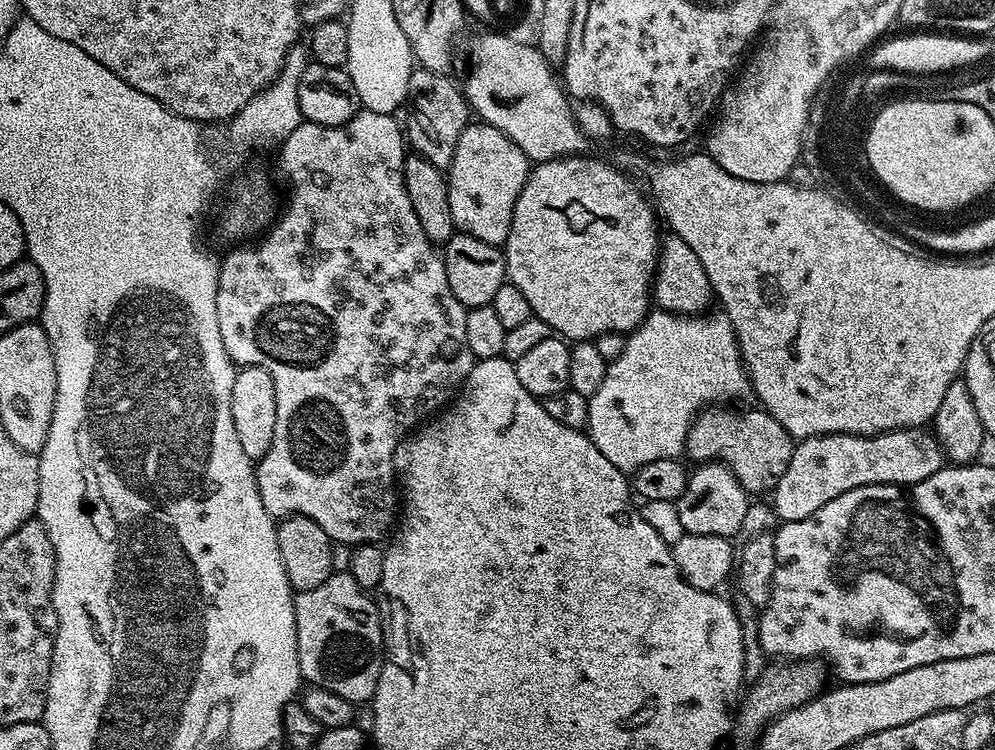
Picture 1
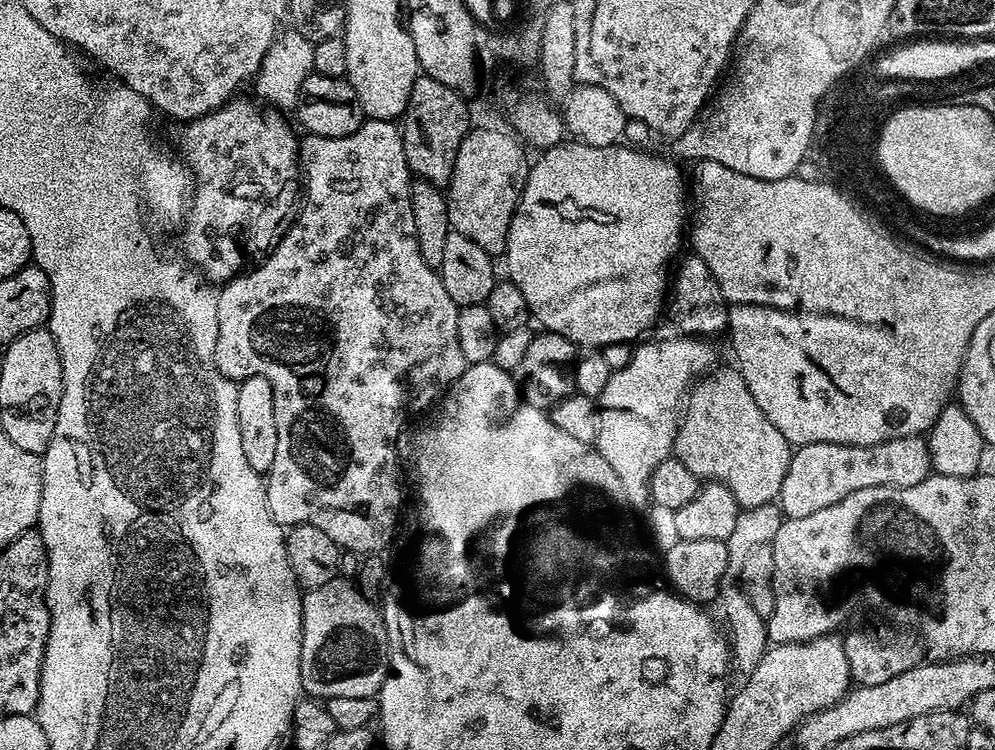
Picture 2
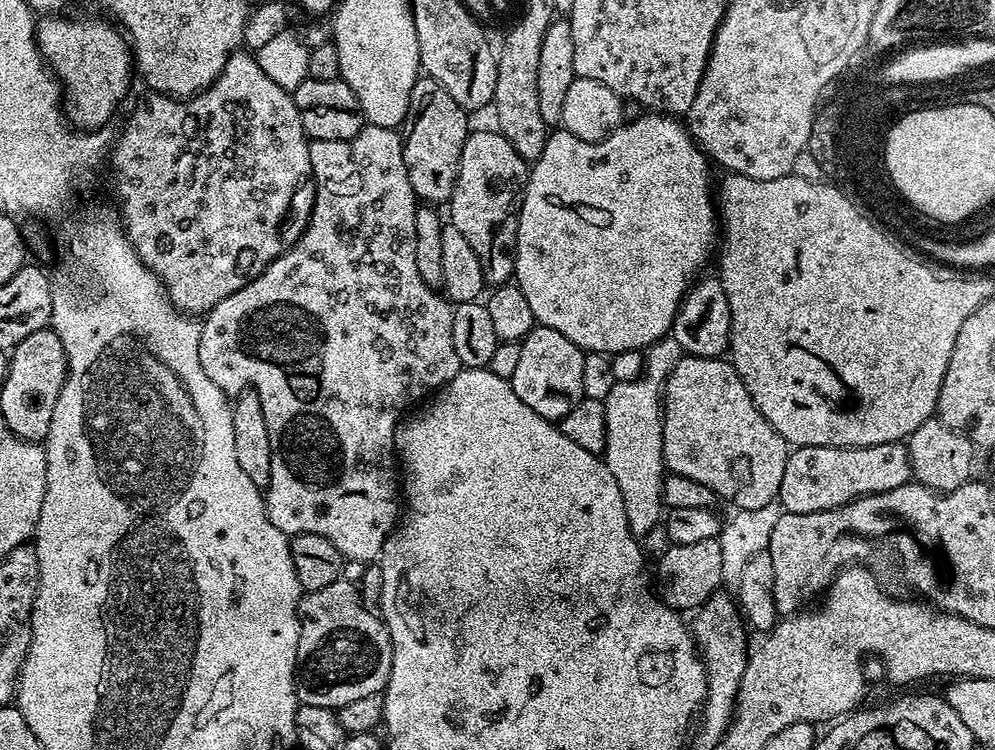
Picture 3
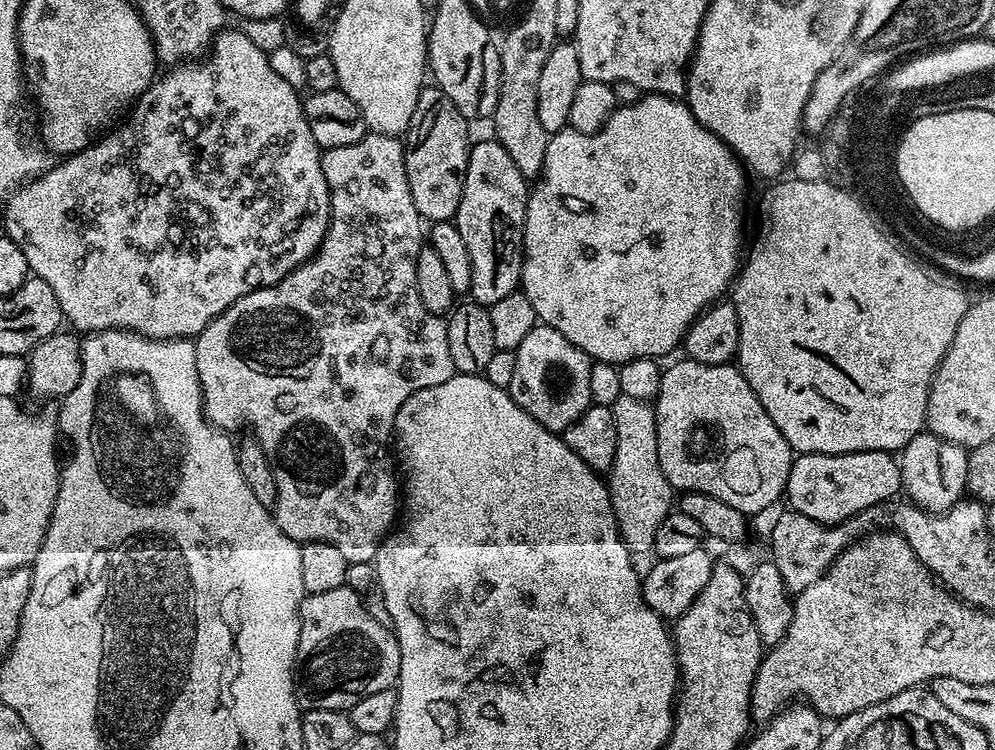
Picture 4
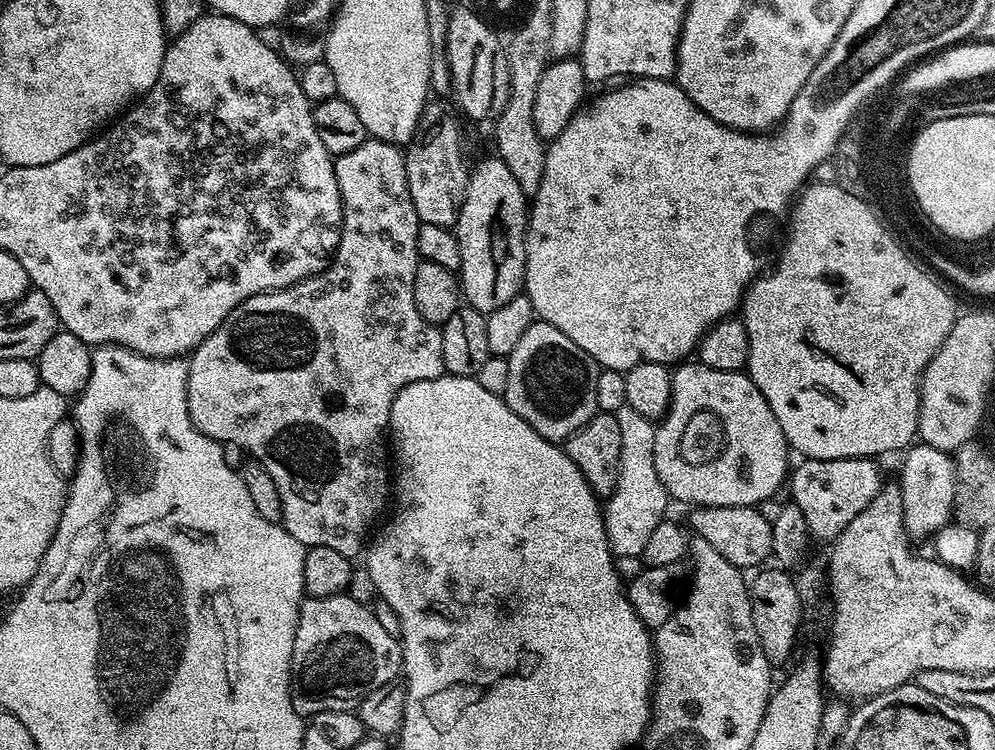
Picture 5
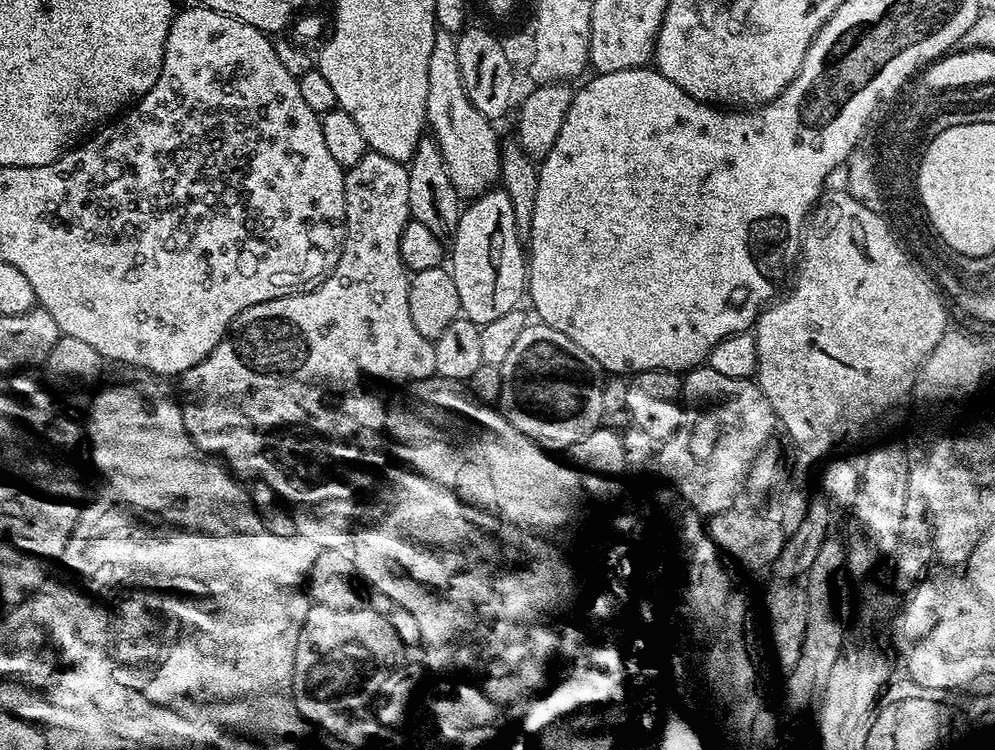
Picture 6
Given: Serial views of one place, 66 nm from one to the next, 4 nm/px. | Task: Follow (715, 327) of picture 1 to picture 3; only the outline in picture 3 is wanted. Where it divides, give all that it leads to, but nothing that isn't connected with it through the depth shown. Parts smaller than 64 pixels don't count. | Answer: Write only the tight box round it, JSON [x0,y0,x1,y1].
[602,338,682,538]

